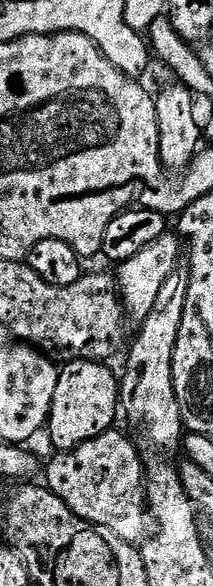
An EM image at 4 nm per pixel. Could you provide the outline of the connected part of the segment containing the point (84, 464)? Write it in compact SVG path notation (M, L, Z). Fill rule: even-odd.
M112 430L68 452L56 451L48 464L46 461L45 484L82 520L113 530L117 538L138 545L148 535L149 513L145 503L145 460L142 455L139 457L140 449L132 440L118 430Z

